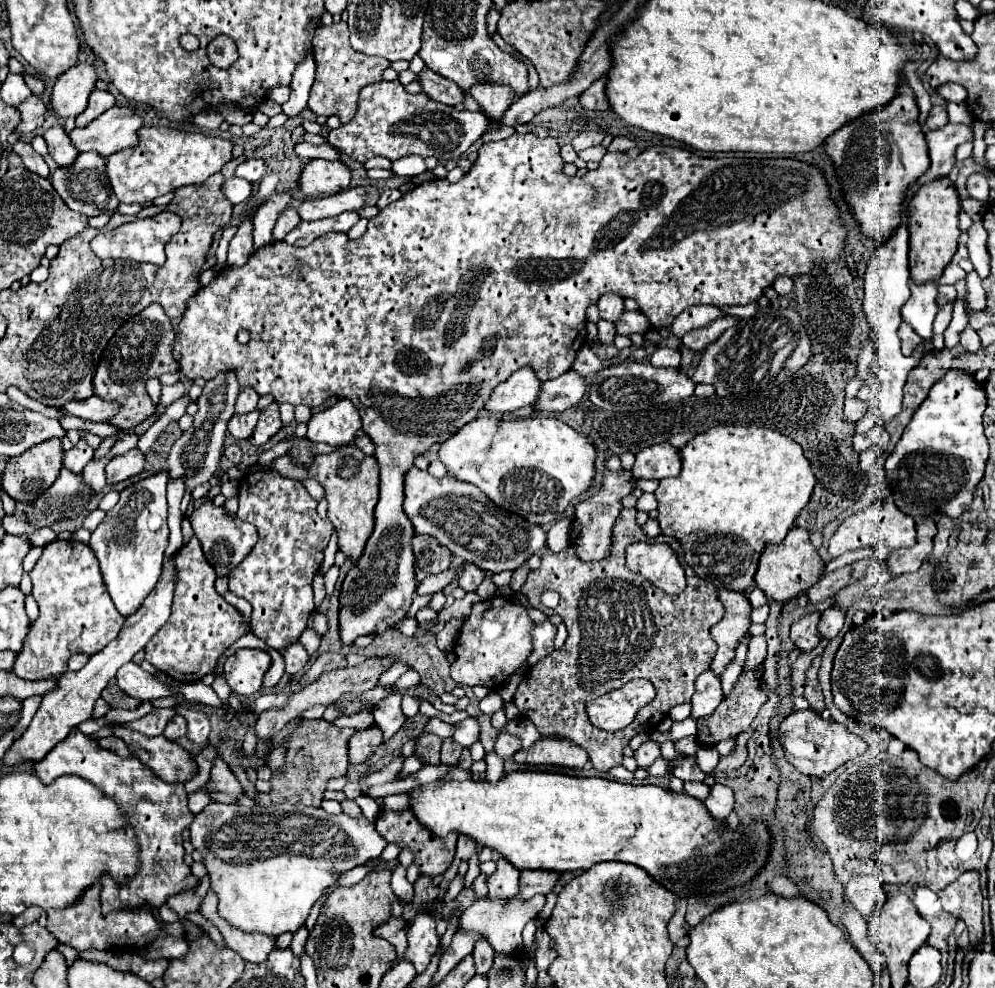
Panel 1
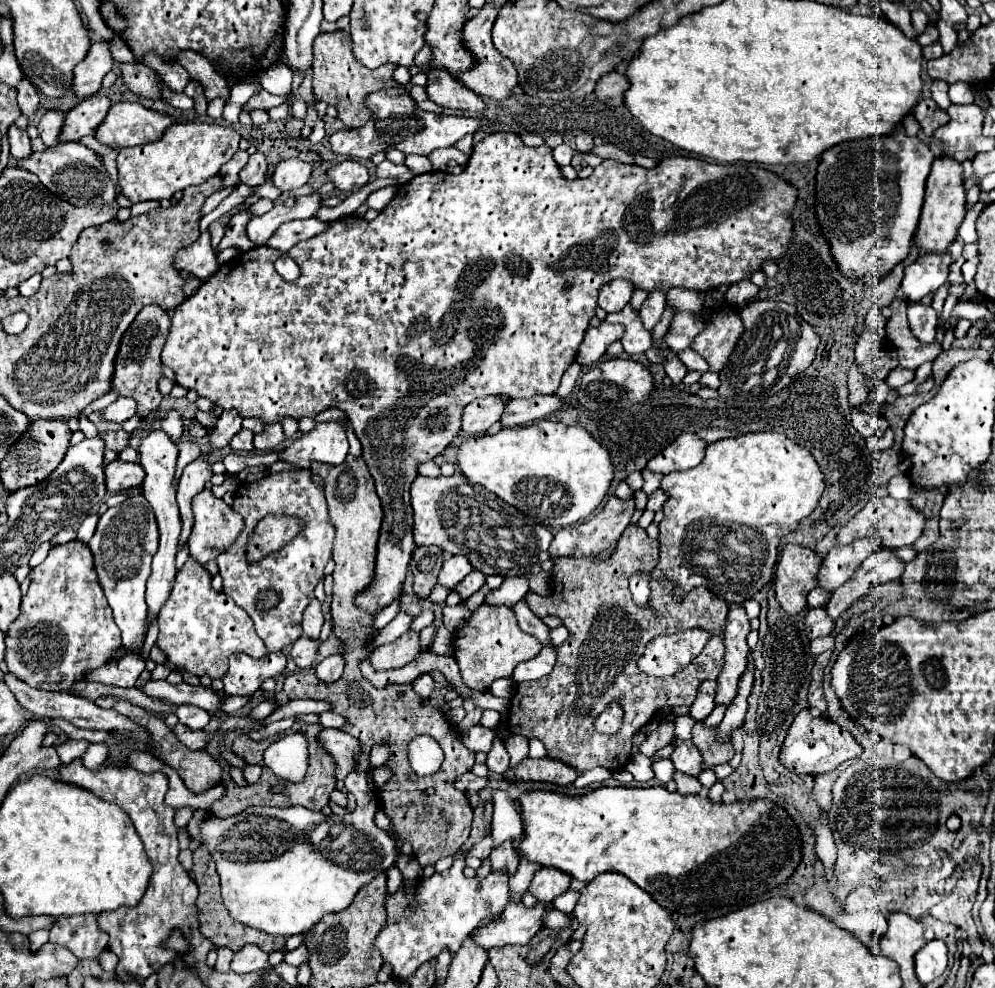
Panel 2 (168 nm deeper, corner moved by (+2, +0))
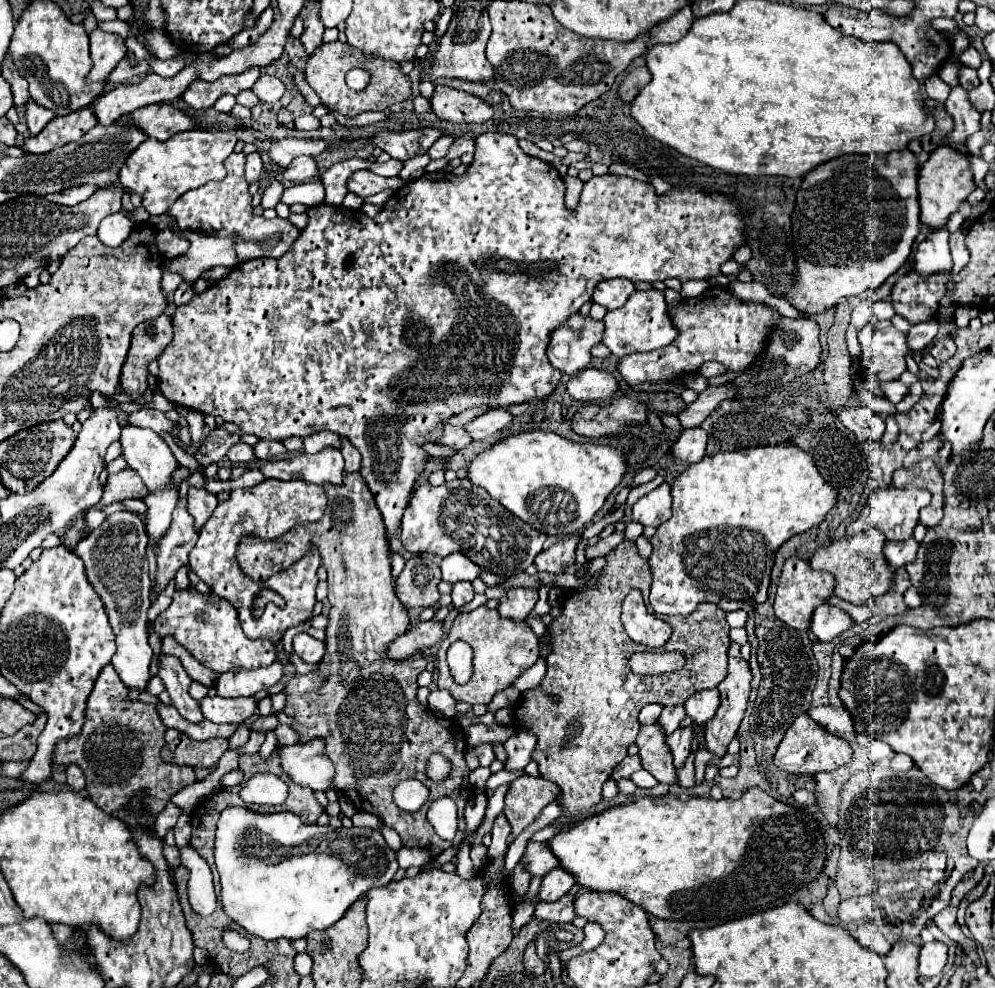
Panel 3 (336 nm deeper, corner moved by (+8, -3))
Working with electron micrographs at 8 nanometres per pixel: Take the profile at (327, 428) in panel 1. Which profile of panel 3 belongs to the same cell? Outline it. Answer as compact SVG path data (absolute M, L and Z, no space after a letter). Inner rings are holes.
M325 448L317 454L297 452L291 458L265 462L259 470L265 478L277 478L277 480L301 478L319 486L323 486L325 482L341 484L343 456L339 448Z

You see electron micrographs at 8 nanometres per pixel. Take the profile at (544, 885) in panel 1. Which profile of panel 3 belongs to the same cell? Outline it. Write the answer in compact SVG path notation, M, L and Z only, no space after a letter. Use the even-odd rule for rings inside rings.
M553 868L547 876L543 876L543 882L539 888L539 900L541 902L555 902L561 896L565 896L573 884L575 884L575 880L567 870Z

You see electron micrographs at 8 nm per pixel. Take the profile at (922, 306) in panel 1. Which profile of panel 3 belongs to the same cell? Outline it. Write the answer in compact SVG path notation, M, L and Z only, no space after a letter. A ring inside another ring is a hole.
M941 228L939 232L933 232L927 240L923 240L917 246L913 270L921 278L929 278L933 274L951 272L951 268L953 268L953 260L949 252L949 232L947 228Z

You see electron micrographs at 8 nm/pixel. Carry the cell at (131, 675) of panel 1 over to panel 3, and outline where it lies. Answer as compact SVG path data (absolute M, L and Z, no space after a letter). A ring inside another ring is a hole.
M205 696L199 700L201 712L209 722L217 724L243 724L247 722L257 708L253 698L221 698L221 696Z

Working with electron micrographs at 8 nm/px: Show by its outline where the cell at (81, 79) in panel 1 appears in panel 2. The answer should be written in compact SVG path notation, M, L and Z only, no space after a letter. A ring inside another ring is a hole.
M109 41L93 43L85 61L75 67L73 91L79 97L89 97L101 89L103 77L113 69L113 55L109 49Z

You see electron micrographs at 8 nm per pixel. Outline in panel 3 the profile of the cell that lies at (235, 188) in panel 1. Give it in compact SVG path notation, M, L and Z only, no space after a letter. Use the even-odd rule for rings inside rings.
M315 180L289 186L281 194L281 202L289 204L289 206L295 204L295 202L301 202L305 206L315 206L315 204L321 204L323 200L325 200L323 184L321 182L315 182Z

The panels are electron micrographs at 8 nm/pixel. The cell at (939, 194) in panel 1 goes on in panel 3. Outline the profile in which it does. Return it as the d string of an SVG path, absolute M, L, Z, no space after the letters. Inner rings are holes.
M939 146L927 162L919 168L919 204L921 204L921 222L931 230L939 230L947 224L949 216L959 210L961 202L973 190L973 174L969 168L967 158L949 146Z

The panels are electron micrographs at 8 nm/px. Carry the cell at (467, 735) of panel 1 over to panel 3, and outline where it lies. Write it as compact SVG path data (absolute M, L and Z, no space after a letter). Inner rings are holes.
M479 744L479 746L469 746L467 750L469 750L471 754L475 754L475 756L479 758L481 766L489 766L489 764L493 762L493 758L495 758L495 754L493 754L493 750L491 750L491 744Z

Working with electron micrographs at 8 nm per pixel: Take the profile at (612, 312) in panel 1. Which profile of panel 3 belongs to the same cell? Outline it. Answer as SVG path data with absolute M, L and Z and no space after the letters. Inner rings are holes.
M611 278L611 280L601 280L595 286L593 292L593 302L605 306L607 310L615 310L627 302L627 298L635 292L635 286L631 280L625 278Z

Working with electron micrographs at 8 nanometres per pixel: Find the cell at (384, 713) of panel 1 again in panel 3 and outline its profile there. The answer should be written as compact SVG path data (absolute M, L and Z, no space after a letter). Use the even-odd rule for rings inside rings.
M225 808L217 822L215 866L221 876L221 904L225 914L249 934L263 940L305 938L313 930L335 924L345 910L373 886L387 886L397 872L395 852L375 832L353 834L353 828L337 828L313 836L313 824L305 824L293 812L261 814L247 808Z

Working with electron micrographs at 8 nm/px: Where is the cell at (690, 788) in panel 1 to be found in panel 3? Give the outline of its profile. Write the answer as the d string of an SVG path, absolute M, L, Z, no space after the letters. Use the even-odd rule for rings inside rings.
M659 724L641 726L635 744L639 746L639 756L643 758L643 768L651 772L663 784L677 784L677 770L673 766L669 748L665 744L663 730Z

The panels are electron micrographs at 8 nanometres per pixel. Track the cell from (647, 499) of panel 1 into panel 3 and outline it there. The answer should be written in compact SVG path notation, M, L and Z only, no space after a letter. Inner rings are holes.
M663 482L643 498L639 498L633 504L633 516L635 522L643 526L661 526L671 518L671 486Z

